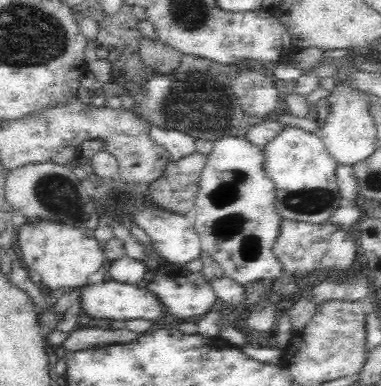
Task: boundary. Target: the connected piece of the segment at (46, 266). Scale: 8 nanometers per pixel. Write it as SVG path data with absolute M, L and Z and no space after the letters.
M24 223L17 233L22 248L22 260L40 275L40 281L51 291L72 291L84 288L86 280L102 267L106 260L102 244L95 237L87 237L77 227L59 223Z

